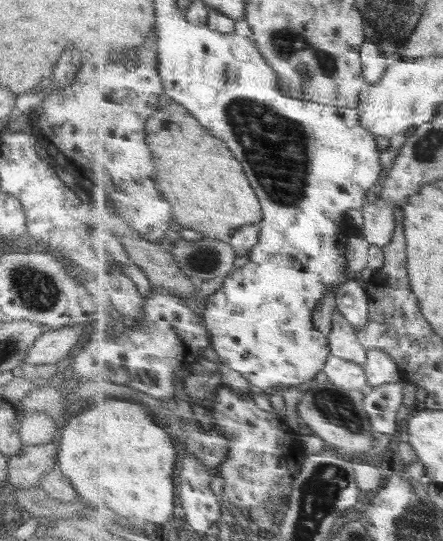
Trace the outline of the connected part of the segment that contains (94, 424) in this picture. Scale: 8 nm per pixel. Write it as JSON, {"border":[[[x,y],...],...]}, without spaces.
{"border":[[[109,400],[93,404],[89,410],[81,412],[63,428],[63,436],[59,432],[57,438],[57,467],[63,476],[69,479],[80,502],[93,508],[111,508],[123,516],[147,518],[157,524],[165,524],[171,520],[175,512],[175,464],[177,464],[177,448],[173,444],[173,436],[153,422],[153,416],[141,404],[133,404],[127,400]]]}

